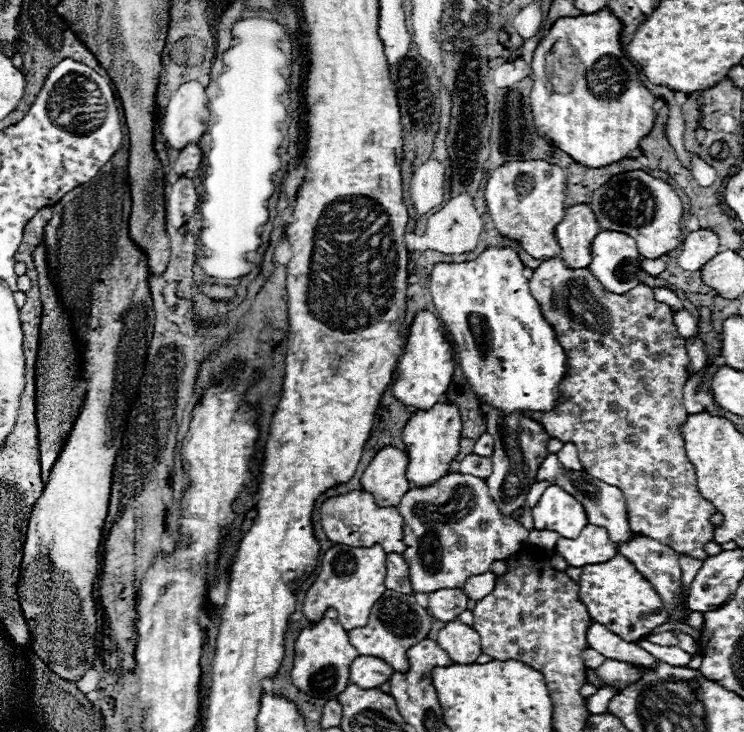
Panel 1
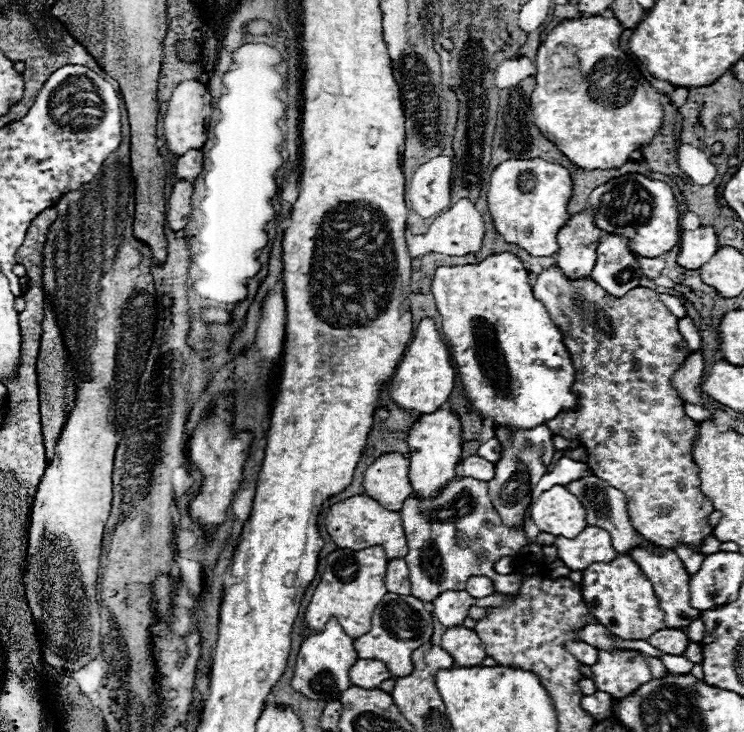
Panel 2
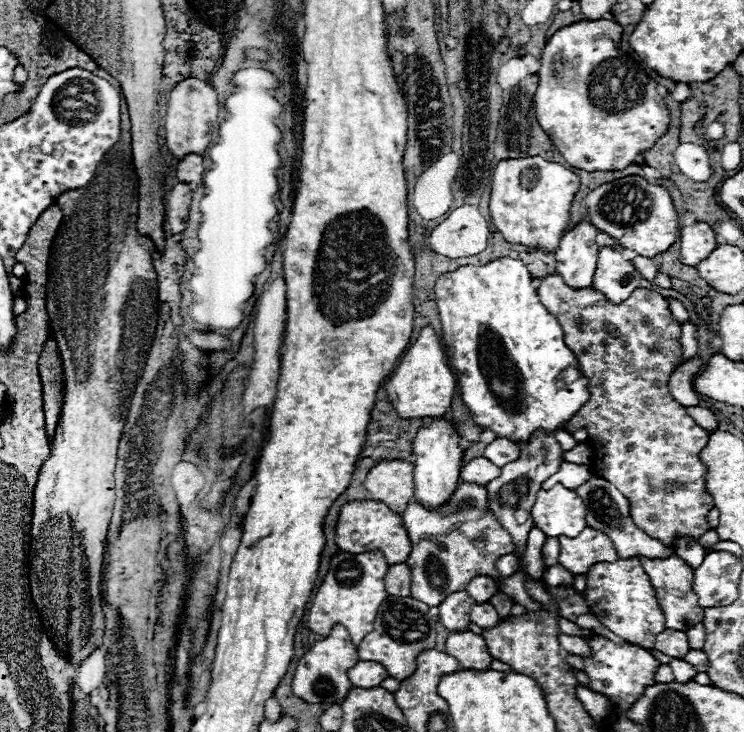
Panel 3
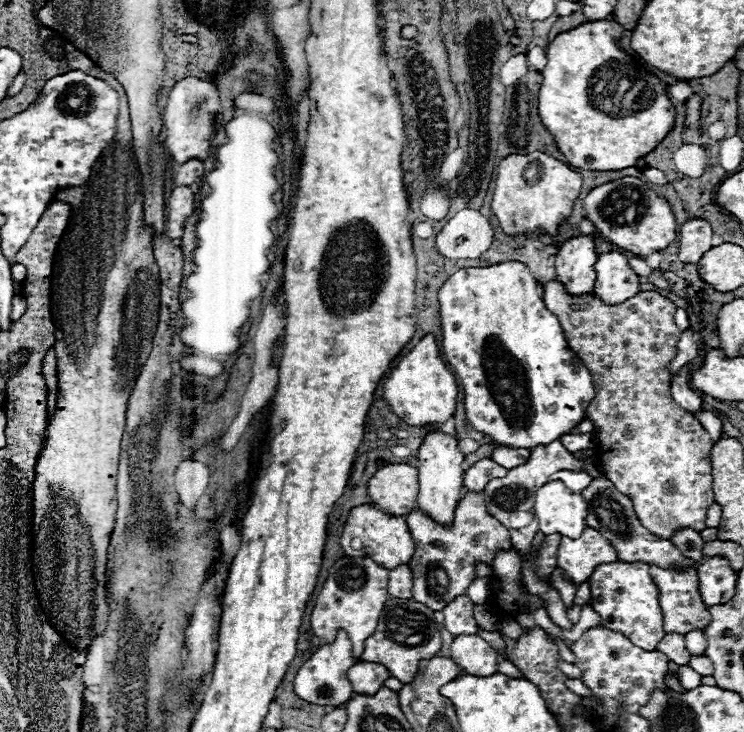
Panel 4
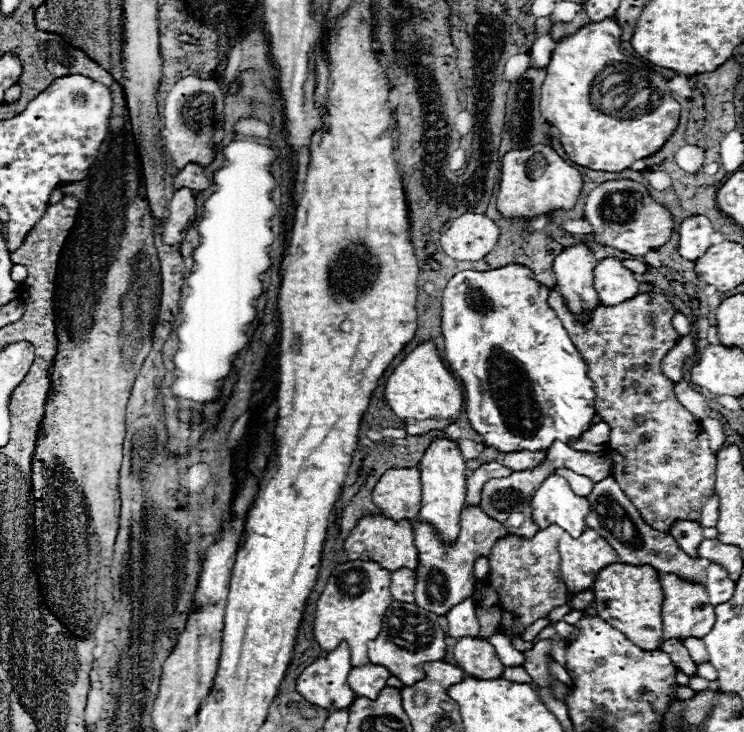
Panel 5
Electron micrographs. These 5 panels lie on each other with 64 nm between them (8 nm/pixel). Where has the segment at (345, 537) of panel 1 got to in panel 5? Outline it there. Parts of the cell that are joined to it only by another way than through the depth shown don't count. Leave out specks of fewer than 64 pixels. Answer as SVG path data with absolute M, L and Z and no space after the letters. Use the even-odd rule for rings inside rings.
M366 512L356 526L350 530L350 536L344 540L344 550L350 560L374 560L382 568L394 572L396 568L412 568L416 570L416 546L414 546L414 530L408 520L394 522L382 514Z

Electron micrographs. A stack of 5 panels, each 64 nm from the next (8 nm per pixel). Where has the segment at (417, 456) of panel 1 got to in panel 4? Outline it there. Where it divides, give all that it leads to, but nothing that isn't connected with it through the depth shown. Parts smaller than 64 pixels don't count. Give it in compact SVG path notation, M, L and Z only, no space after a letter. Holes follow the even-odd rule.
M442 430L428 432L420 444L420 450L418 450L416 470L418 470L418 486L420 488L418 488L416 504L422 512L426 512L428 516L432 516L434 520L438 520L442 524L452 522L454 508L462 496L462 488L464 488L462 460L464 460L464 454L458 448L458 440Z

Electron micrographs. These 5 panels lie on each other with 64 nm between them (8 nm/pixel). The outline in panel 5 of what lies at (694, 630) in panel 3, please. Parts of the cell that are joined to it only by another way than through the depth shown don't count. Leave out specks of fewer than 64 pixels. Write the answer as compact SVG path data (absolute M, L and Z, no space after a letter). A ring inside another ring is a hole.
M690 636L690 638L684 640L684 646L688 648L688 654L692 656L694 662L706 662L706 660L708 660L706 644L704 644L702 638L694 638L694 636Z

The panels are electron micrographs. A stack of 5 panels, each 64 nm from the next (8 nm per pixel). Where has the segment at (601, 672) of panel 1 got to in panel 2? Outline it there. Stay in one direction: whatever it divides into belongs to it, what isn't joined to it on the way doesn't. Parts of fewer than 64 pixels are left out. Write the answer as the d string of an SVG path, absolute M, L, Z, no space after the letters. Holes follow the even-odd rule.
M634 650L628 652L600 652L598 664L592 666L592 680L598 690L610 692L614 698L624 698L640 684L652 680L650 668Z

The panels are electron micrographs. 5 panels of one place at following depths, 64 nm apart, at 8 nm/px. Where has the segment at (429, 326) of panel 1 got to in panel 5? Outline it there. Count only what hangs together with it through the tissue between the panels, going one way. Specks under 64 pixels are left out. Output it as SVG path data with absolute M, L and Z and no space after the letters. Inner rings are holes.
M422 342L416 346L390 374L384 388L384 398L392 412L404 422L406 432L416 436L428 430L444 430L460 414L462 388L460 382L448 372L438 356L434 342Z

